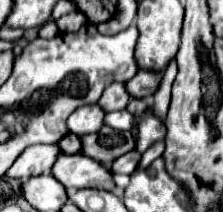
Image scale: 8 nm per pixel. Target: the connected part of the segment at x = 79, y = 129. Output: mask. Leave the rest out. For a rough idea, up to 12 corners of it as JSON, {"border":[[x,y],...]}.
{"border":[[85,104],[67,118],[67,130],[77,136],[103,126],[103,110]]}

